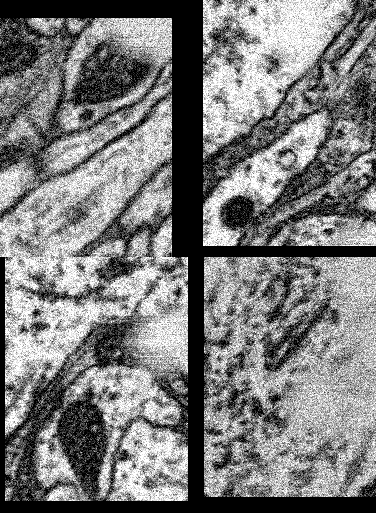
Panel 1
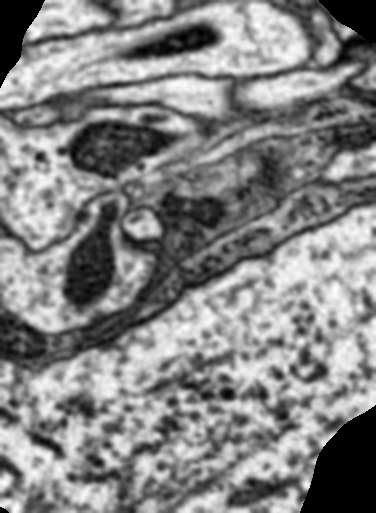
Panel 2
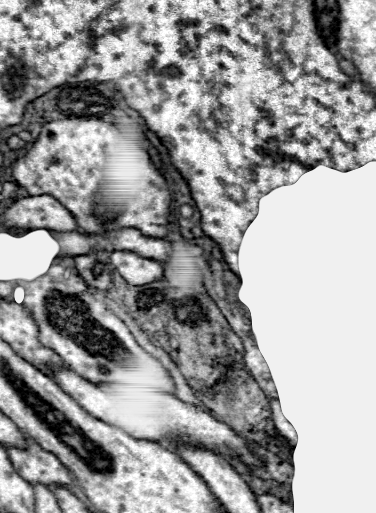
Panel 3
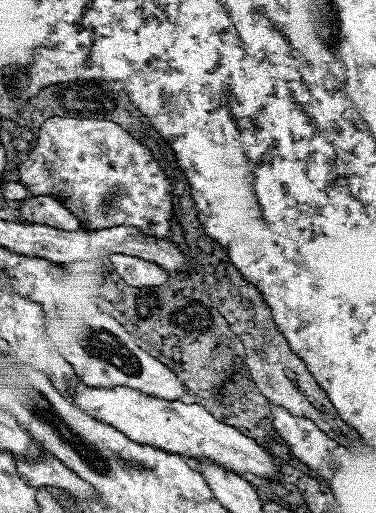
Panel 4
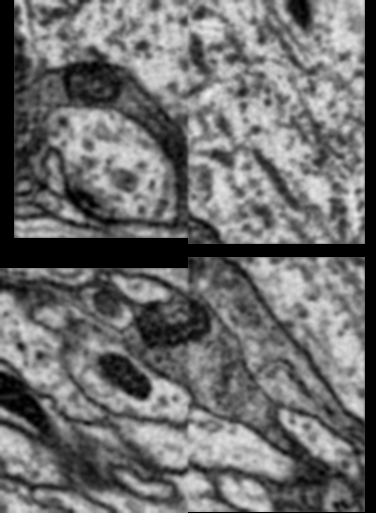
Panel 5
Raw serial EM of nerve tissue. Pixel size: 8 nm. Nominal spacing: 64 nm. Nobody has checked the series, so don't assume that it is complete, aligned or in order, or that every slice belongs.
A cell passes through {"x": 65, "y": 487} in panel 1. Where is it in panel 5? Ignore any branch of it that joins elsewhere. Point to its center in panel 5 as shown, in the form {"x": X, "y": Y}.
{"x": 143, "y": 290}

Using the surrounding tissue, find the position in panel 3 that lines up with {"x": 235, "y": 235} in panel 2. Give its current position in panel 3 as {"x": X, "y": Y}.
{"x": 220, "y": 298}

